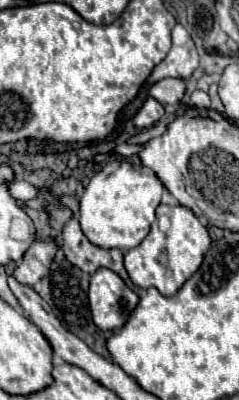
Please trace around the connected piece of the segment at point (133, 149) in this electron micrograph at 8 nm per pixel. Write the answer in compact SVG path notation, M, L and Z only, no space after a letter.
M128 142L116 146L113 154L120 155L124 158L130 158L142 150L142 144L128 144Z

